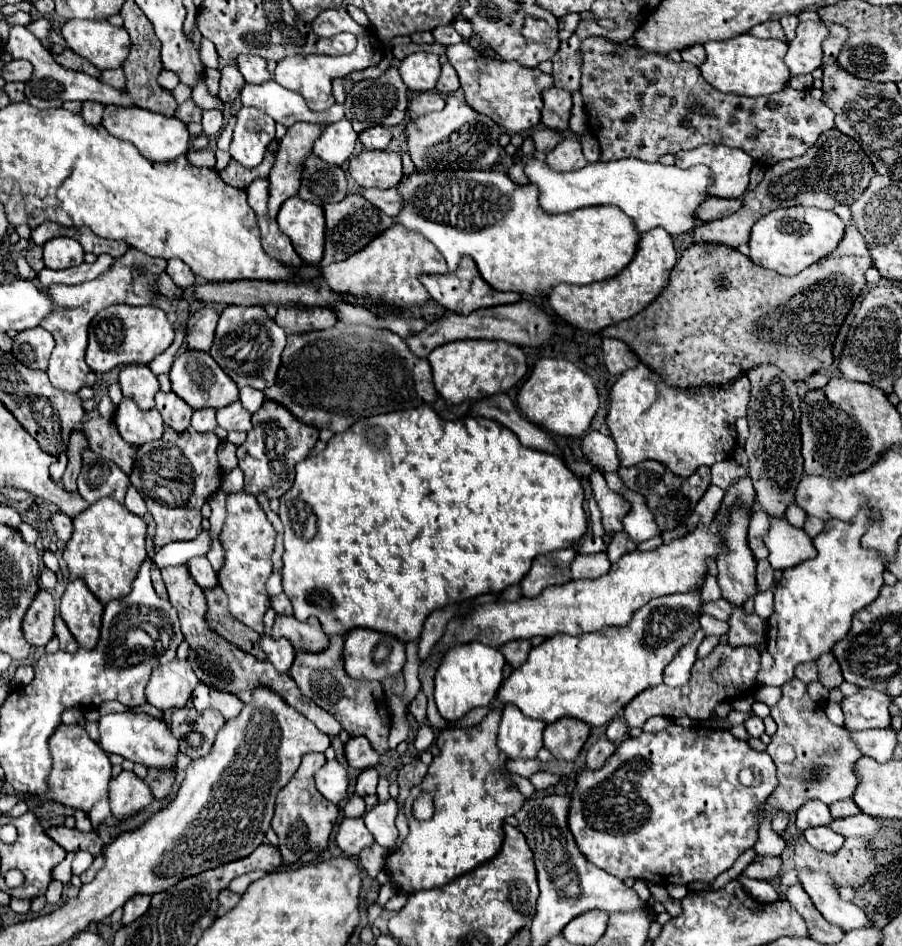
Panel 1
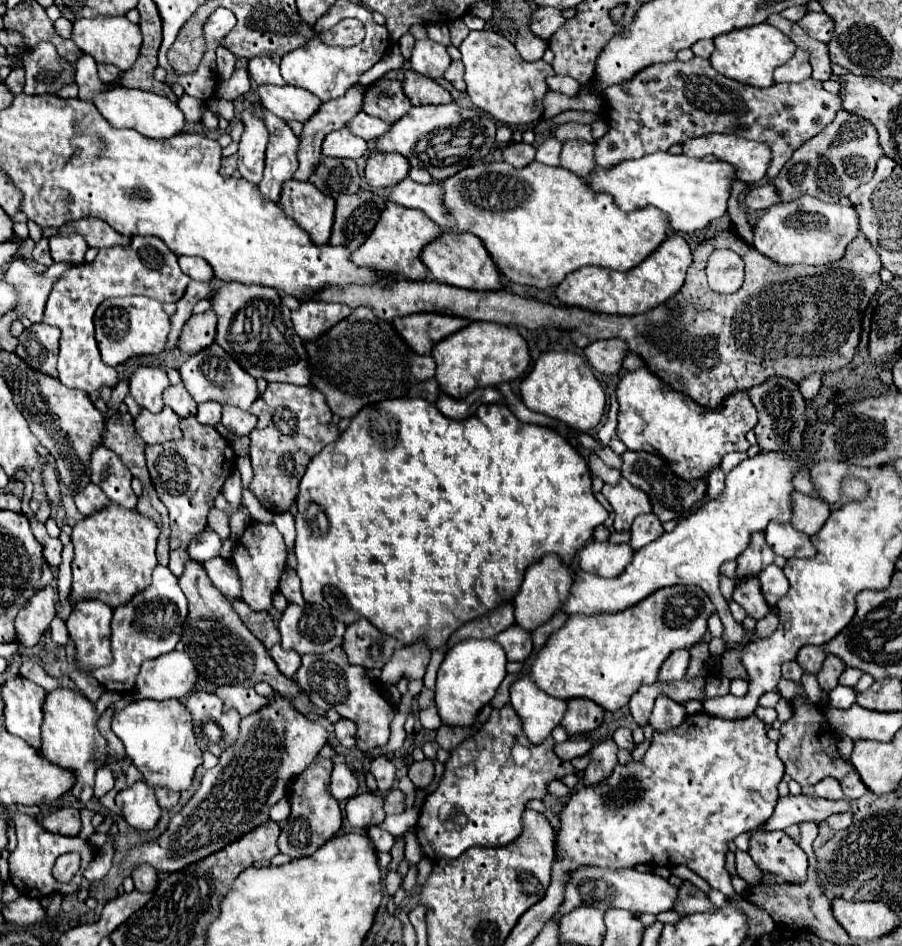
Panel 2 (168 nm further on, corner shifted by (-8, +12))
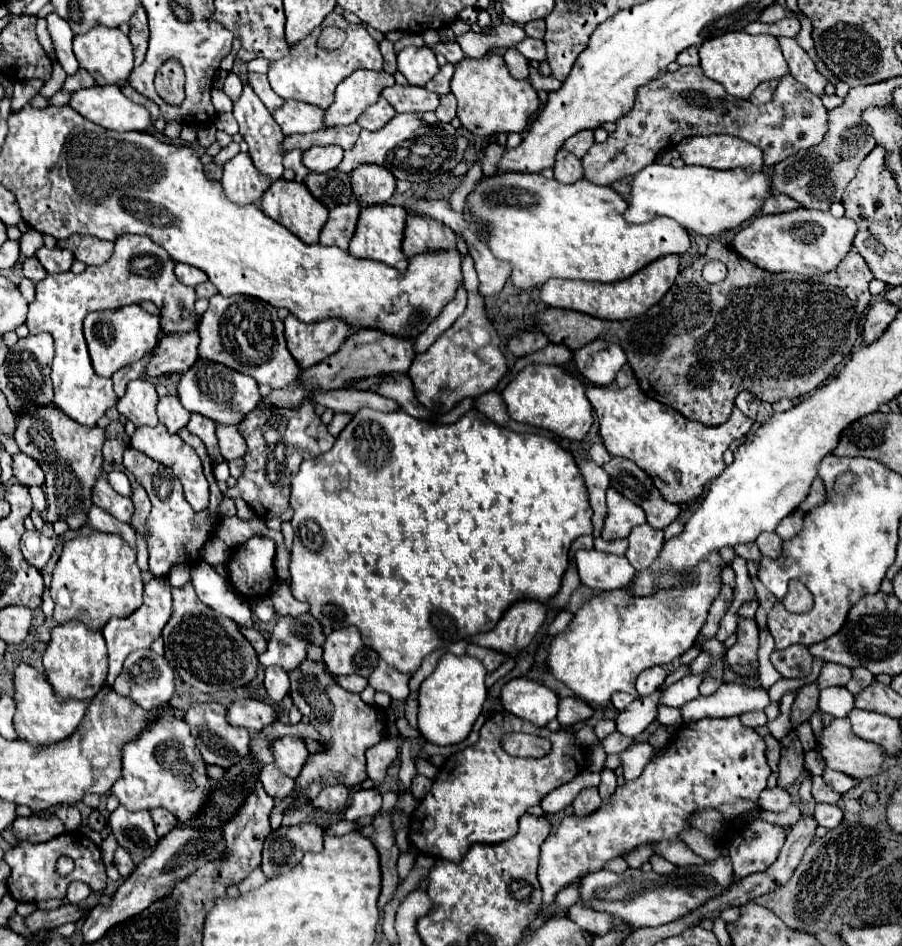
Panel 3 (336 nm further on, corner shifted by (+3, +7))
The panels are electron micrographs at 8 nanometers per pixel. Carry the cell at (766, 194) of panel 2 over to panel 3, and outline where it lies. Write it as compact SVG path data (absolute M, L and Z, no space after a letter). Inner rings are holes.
M772 195L764 201L762 205L762 213L784 213L784 211L792 211L800 207L794 199L790 199L788 195Z

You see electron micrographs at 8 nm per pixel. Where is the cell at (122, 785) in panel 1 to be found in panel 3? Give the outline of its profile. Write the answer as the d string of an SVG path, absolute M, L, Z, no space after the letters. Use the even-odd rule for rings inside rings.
M120 805L114 813L110 813L108 823L120 847L134 853L138 859L148 857L152 853L152 847L158 843L158 835L148 811L132 813Z

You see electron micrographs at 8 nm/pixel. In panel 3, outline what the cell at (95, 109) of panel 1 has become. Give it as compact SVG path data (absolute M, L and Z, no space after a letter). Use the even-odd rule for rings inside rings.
M50 13L46 17L46 21L48 21L48 31L50 31L52 39L54 39L56 55L58 55L58 61L60 61L62 69L68 75L76 73L80 69L80 65L78 65L78 61L76 61L76 57L72 53L72 37L74 37L74 33L72 33L70 25L62 17L58 17L56 13Z

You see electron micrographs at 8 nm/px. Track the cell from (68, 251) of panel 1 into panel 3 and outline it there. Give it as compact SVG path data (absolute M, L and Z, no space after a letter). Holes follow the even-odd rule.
M40 247L36 251L36 257L48 273L64 273L64 271L70 269L70 265L74 261L72 251L70 249L60 249L60 247L54 247L54 249Z

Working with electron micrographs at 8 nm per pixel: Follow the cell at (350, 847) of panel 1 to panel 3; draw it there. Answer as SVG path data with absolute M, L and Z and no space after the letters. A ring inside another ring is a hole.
M362 789L352 795L350 805L344 809L344 819L358 821L360 817L372 817L380 813L382 797L378 789Z

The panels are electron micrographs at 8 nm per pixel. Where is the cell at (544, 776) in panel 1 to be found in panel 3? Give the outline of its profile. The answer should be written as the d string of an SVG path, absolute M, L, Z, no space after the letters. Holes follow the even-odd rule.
M604 719L604 721L598 721L598 725L594 727L594 733L596 733L598 741L604 741L604 737L612 735L614 731L616 731L616 727L614 727L614 721L610 721L610 719Z

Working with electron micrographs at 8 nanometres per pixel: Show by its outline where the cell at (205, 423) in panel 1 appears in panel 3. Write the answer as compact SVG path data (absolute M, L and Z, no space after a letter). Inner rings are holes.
M194 413L194 415L190 417L190 421L188 421L186 429L188 429L190 433L198 435L198 437L204 441L204 445L208 447L208 453L210 453L210 459L212 459L212 463L214 463L214 465L216 465L216 463L220 463L220 461L224 461L224 459L222 459L222 455L220 455L220 451L218 451L216 433L214 433L214 431L216 431L216 423L214 423L212 419L208 419L208 417L204 417L204 415Z

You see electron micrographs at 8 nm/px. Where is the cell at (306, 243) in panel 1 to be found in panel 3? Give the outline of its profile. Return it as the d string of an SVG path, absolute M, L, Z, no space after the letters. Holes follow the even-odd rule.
M278 179L276 183L272 183L270 189L262 195L260 207L268 217L272 217L274 221L278 221L286 229L290 229L294 235L298 235L308 245L318 243L318 235L328 219L328 209L310 195L310 191L308 191L308 187L304 187L304 183L298 183L298 181Z

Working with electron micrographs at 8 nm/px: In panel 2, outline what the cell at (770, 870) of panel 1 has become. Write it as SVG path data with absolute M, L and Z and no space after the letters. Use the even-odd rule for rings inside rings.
M773 830L771 834L753 834L749 840L751 858L763 872L777 874L791 884L807 880L807 856L797 842L785 832Z

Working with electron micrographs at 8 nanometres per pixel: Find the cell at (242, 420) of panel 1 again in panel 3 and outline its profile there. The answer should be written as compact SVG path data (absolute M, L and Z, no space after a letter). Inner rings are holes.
M218 423L216 425L216 437L220 441L220 453L222 453L222 457L226 461L244 455L246 441L240 435L240 431L238 431L236 425L222 425L222 423Z

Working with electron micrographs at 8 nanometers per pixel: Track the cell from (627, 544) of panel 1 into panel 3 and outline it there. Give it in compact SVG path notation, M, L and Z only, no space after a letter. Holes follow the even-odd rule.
M648 523L636 525L628 535L626 559L632 563L634 569L644 569L648 567L648 563L652 563L652 559L656 559L662 541L662 531L652 529Z

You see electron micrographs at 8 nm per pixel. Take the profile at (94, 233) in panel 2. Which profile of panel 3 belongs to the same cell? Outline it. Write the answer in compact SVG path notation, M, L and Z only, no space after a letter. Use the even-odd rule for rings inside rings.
M70 235L68 239L58 241L58 245L70 249L76 259L86 265L102 265L110 259L114 249L112 241L102 241L94 235Z

